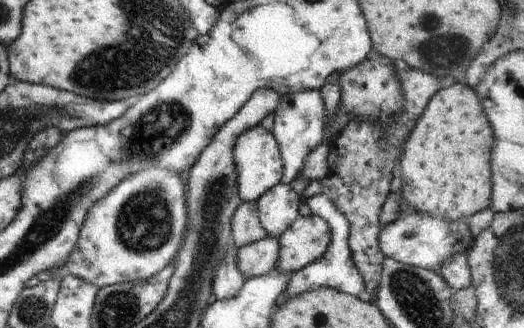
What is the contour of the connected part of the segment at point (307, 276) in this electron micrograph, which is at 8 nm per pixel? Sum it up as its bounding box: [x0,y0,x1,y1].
[273,195,365,310]

